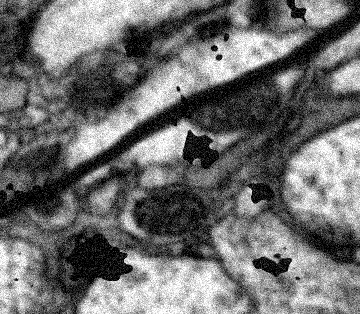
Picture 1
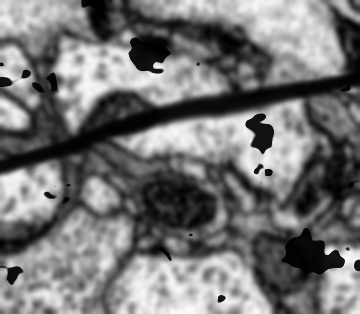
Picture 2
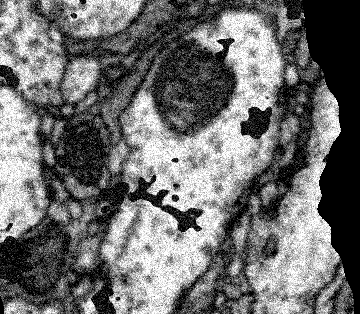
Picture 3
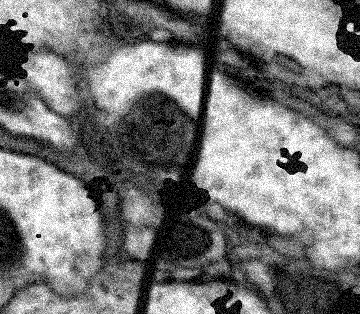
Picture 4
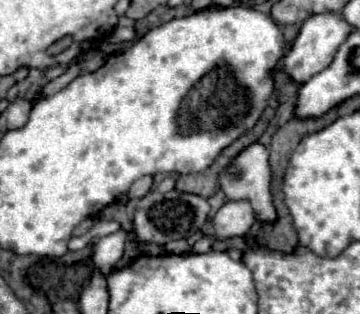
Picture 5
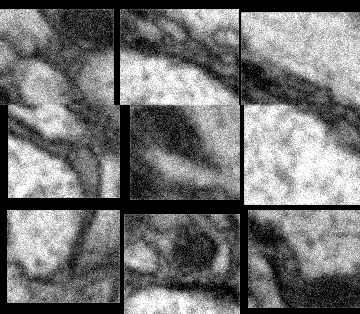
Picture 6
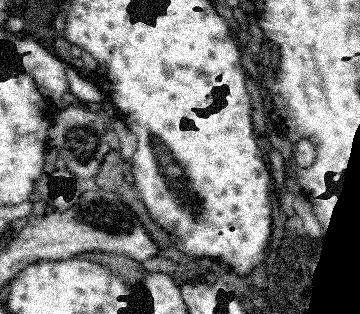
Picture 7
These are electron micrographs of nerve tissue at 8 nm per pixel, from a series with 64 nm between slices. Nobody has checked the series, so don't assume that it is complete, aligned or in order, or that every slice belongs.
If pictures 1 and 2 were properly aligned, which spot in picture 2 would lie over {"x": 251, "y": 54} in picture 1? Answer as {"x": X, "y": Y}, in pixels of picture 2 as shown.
{"x": 120, "y": 63}

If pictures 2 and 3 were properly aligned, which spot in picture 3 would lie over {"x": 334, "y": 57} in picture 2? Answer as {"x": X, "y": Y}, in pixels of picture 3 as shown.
{"x": 280, "y": 284}

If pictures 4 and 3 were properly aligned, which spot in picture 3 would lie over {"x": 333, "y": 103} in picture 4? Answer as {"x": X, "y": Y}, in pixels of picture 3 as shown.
{"x": 232, "y": 287}

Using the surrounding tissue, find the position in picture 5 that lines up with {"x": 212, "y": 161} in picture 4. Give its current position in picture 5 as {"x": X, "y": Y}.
{"x": 141, "y": 136}

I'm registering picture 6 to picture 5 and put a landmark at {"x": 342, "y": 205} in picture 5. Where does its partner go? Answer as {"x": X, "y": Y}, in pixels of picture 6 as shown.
{"x": 24, "y": 224}

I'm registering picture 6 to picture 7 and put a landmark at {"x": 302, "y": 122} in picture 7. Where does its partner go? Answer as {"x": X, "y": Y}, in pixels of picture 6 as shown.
{"x": 259, "y": 50}

